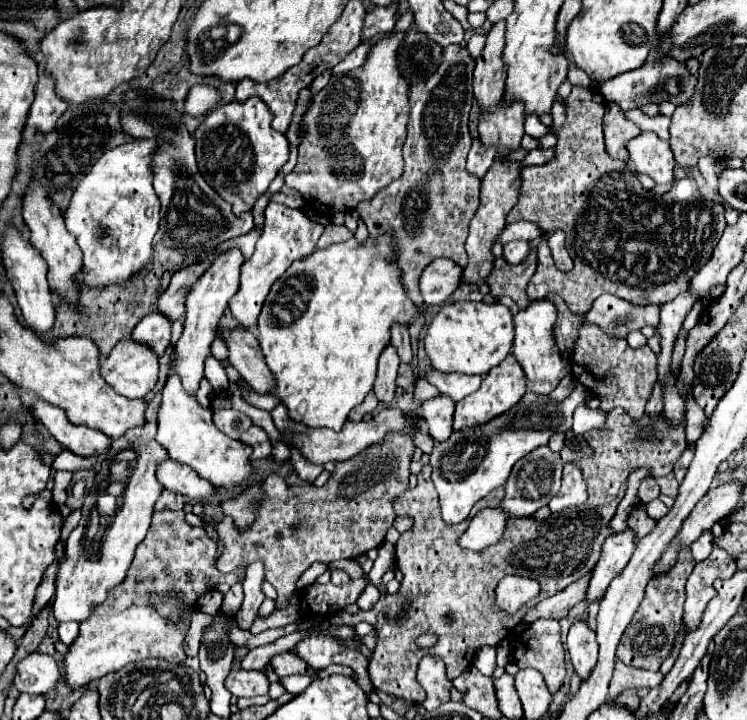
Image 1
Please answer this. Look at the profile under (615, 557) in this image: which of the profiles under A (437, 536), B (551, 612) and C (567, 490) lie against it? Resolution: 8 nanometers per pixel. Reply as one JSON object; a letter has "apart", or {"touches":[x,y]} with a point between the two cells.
{"A":{"touches":[601,551]},"B":{"touches":[586,587]},"C":"apart"}

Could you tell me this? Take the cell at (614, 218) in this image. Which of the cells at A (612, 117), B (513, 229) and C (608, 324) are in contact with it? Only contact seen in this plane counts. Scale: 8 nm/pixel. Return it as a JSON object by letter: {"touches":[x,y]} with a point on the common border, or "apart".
{"A":{"touches":[604,141]},"B":{"touches":[529,221]},"C":{"touches":[619,298]}}

